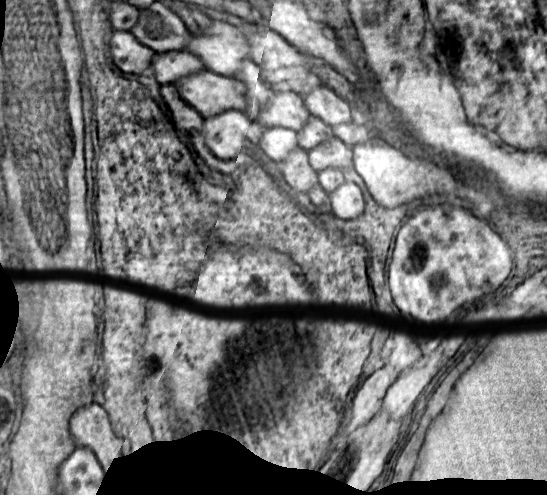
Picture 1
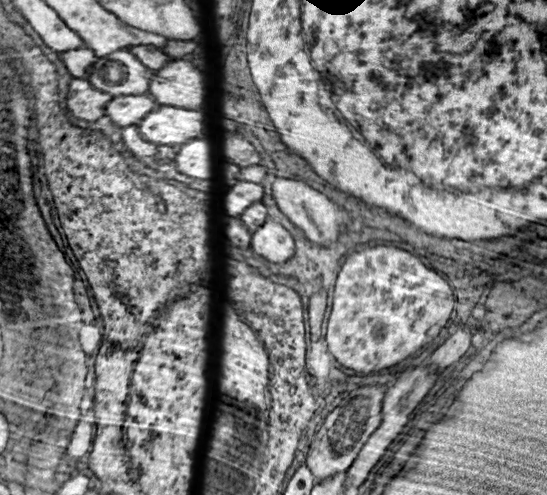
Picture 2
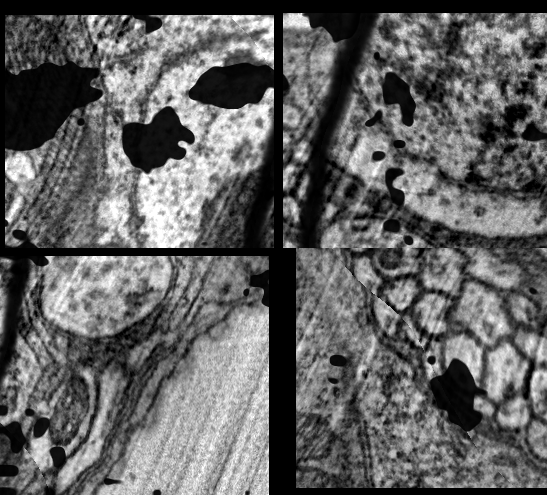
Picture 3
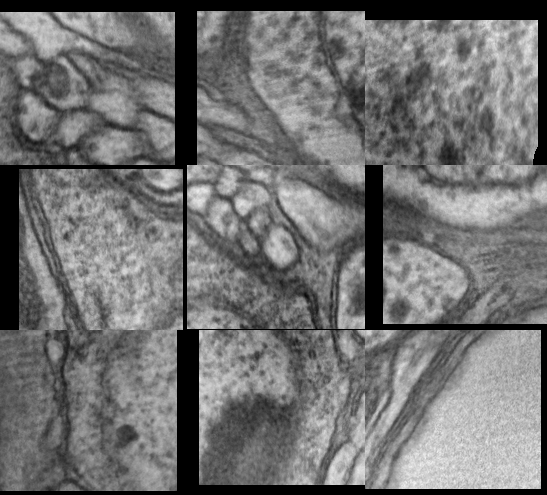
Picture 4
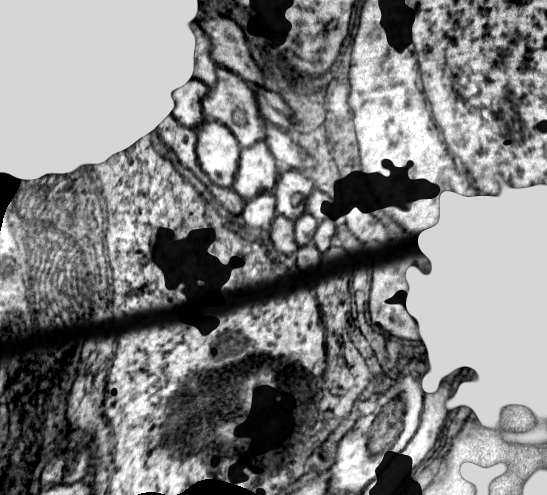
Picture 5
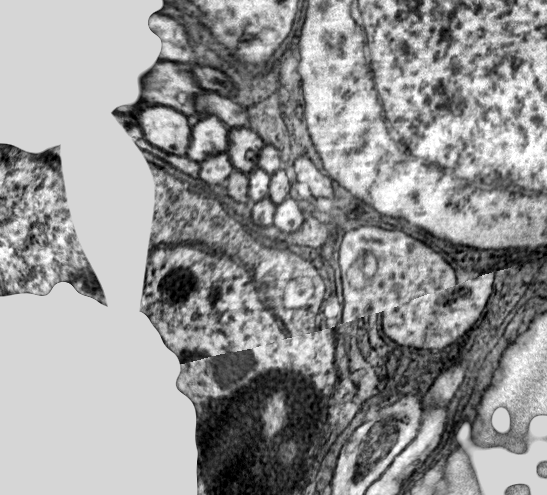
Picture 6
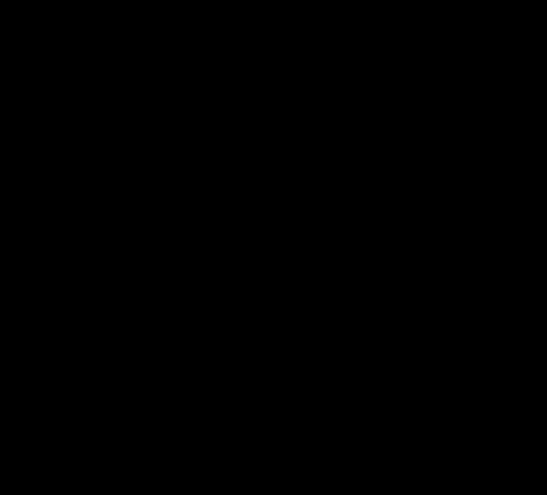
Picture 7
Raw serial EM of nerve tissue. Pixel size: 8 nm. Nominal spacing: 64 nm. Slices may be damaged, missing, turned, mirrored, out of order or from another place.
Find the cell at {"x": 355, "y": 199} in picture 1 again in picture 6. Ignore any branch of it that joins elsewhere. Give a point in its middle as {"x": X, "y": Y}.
{"x": 287, "y": 216}

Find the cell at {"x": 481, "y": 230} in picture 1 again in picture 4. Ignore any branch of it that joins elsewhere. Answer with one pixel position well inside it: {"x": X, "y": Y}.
{"x": 401, "y": 288}

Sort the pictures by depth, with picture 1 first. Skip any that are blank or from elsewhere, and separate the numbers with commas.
1, 4, 2, 3, 5, 6

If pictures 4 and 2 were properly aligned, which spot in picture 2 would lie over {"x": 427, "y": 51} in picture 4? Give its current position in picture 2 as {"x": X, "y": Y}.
{"x": 446, "y": 47}

